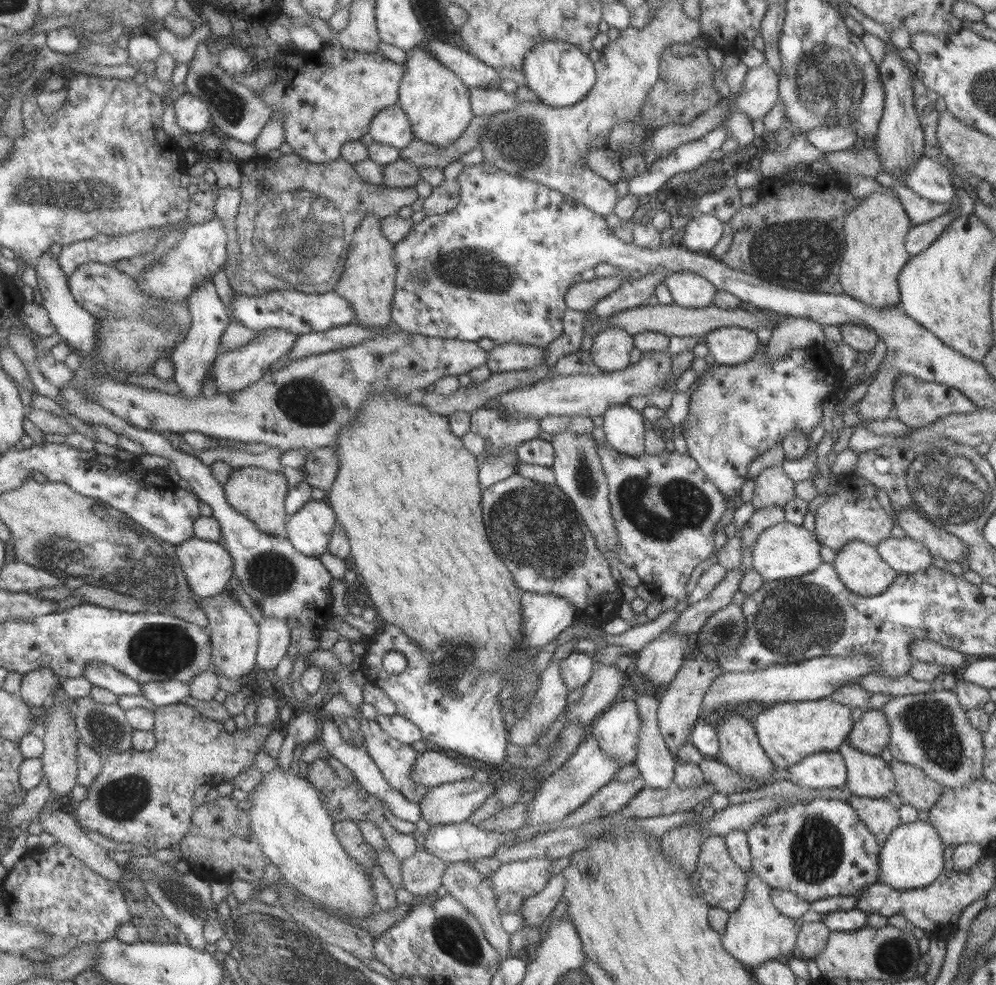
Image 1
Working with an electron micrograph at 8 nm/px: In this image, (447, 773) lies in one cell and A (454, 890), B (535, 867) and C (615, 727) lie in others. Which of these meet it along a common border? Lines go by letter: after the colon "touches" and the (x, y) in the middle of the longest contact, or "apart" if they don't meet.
A: apart
B: apart
C: apart

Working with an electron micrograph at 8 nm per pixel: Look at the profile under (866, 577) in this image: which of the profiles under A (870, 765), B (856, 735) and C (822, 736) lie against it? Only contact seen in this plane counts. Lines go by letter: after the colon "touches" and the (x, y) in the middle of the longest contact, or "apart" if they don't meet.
A: apart
B: apart
C: apart

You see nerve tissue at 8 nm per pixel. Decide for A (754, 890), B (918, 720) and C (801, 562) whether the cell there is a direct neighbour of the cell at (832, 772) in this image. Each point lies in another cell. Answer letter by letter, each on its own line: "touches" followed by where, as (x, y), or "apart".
A: apart
B: apart
C: apart

